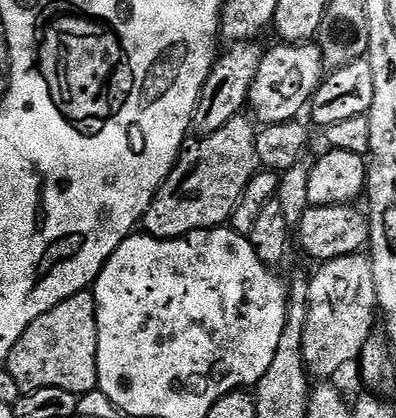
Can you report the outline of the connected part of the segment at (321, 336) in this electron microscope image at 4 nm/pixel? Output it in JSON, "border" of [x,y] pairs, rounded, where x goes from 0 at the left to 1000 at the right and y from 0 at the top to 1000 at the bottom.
{"border":[[[902,605],[833,620],[806,632],[798,660],[778,667],[778,746],[773,797],[763,797],[763,854],[768,885],[798,911],[828,911],[879,866],[907,861],[909,844],[942,799],[939,778],[955,768],[955,727],[944,691],[939,622],[927,608]]]}

